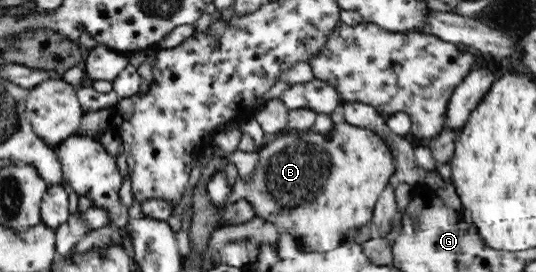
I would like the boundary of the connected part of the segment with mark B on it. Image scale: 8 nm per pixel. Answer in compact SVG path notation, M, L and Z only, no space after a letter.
M346 122L332 124L320 135L314 135L310 131L292 131L282 138L271 137L267 144L258 150L260 160L254 172L254 180L244 182L237 178L231 192L232 196L236 201L243 199L249 201L255 207L257 216L274 224L283 222L284 226L288 227L288 233L300 237L306 249L314 252L333 249L340 241L354 240L354 230L362 224L371 222L373 208L388 186L390 176L396 170L394 151L383 136Z

